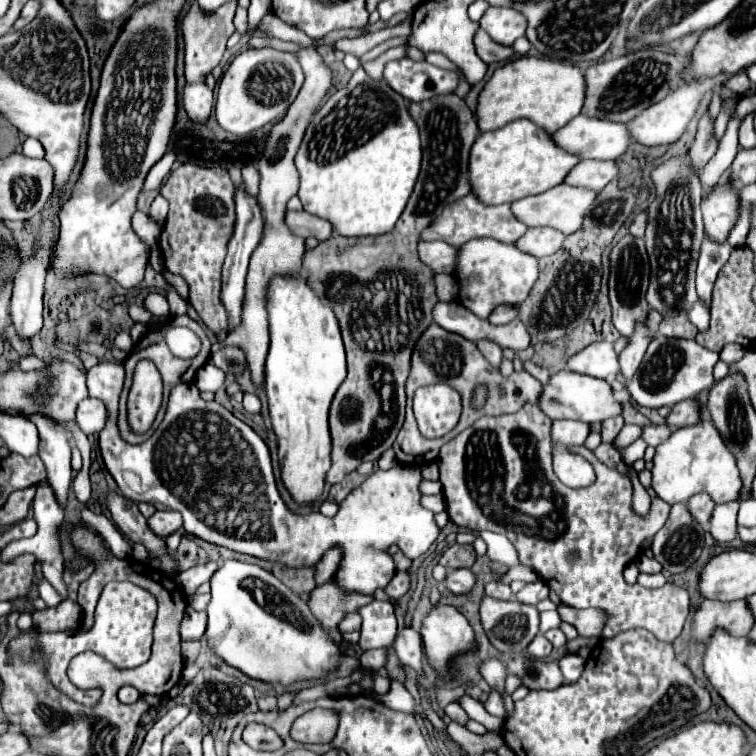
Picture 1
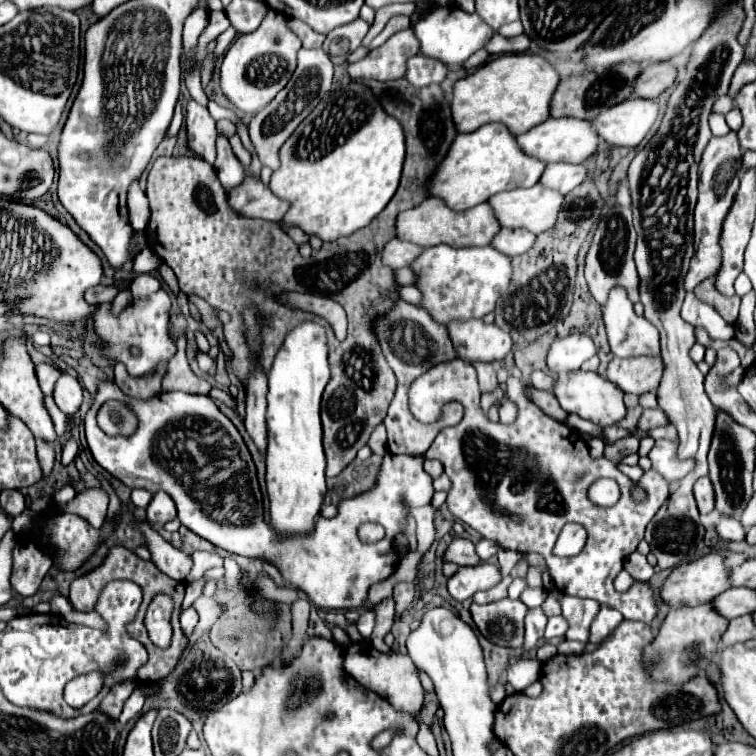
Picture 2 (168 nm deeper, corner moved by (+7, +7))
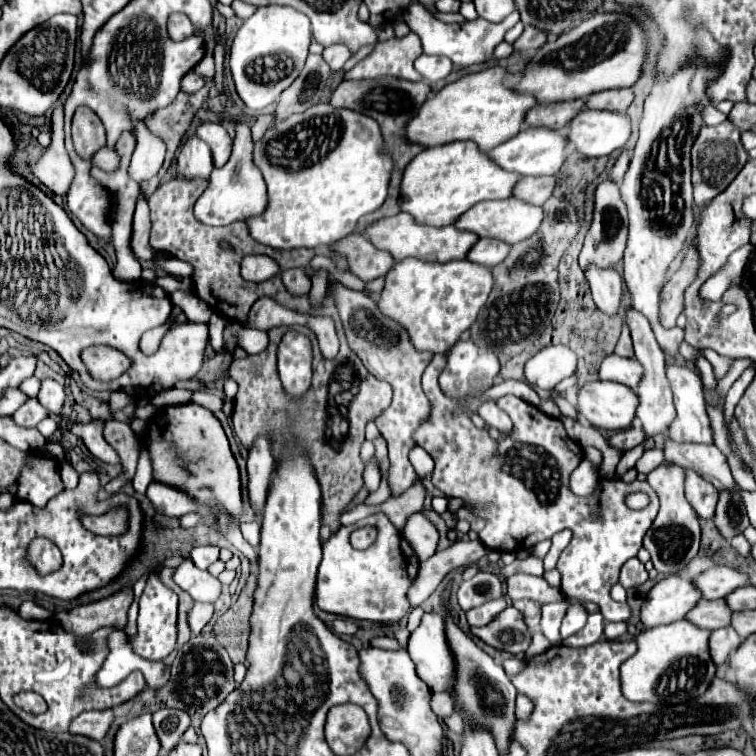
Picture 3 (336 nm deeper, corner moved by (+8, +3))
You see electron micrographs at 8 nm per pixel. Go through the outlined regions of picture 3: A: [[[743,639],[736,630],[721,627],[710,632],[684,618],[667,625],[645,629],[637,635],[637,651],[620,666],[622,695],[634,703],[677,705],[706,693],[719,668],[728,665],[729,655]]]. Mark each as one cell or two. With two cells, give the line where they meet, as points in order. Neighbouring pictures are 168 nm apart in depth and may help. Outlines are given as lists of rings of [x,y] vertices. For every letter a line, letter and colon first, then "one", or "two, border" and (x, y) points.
A: two, border (711, 632), (707, 641), (708, 652), (711, 660), (718, 668)

